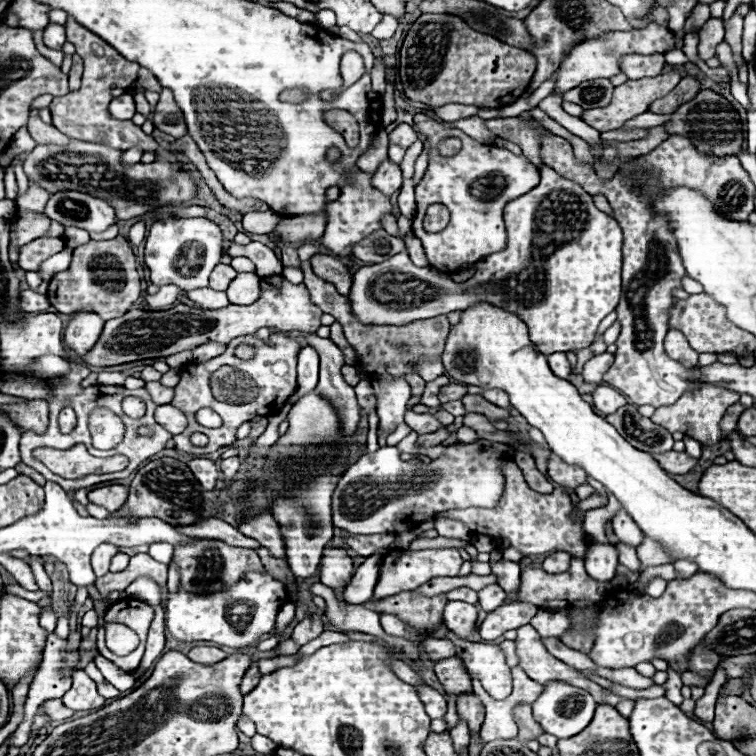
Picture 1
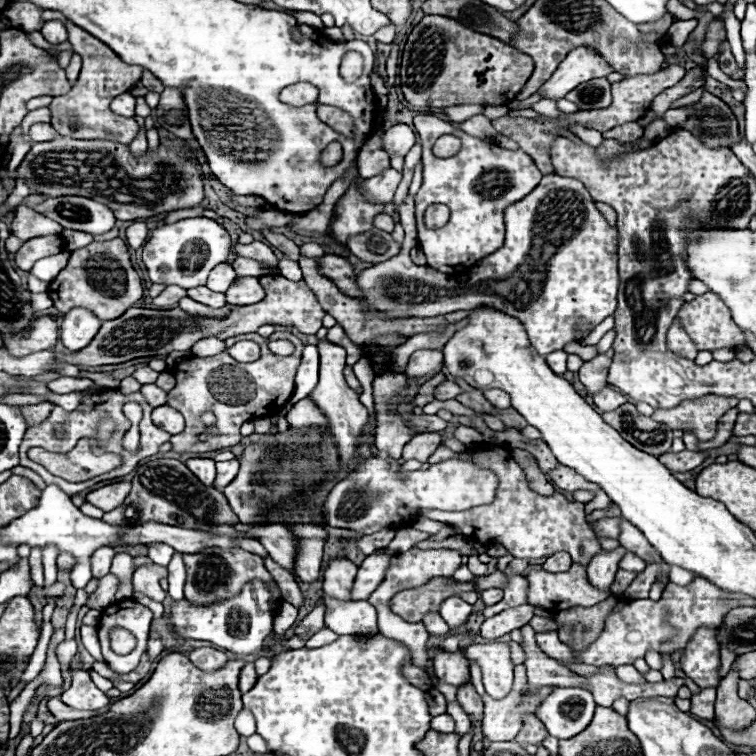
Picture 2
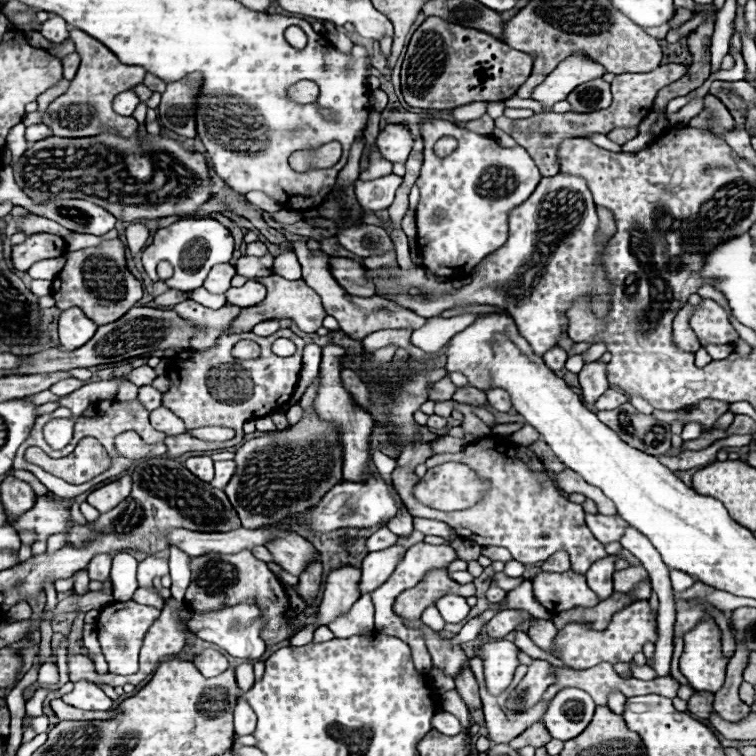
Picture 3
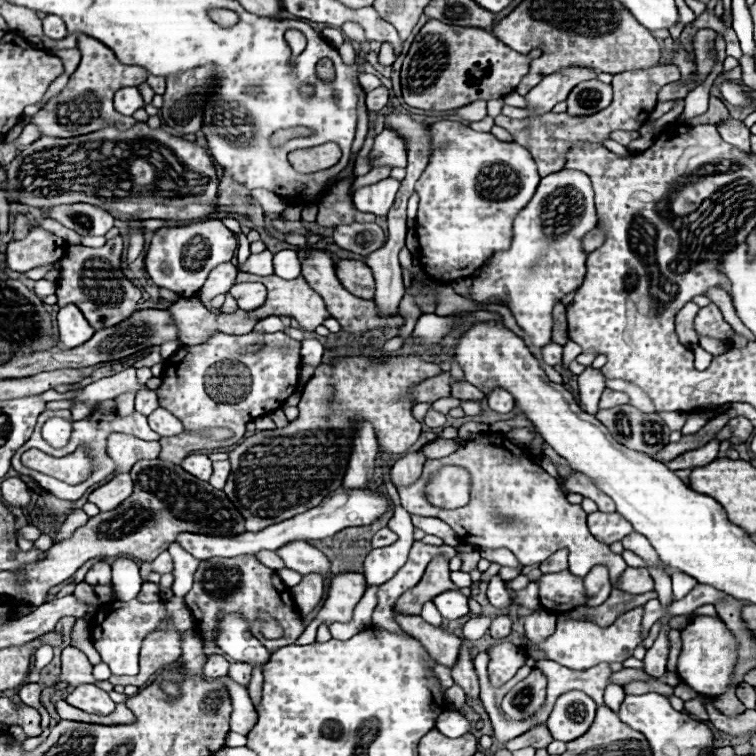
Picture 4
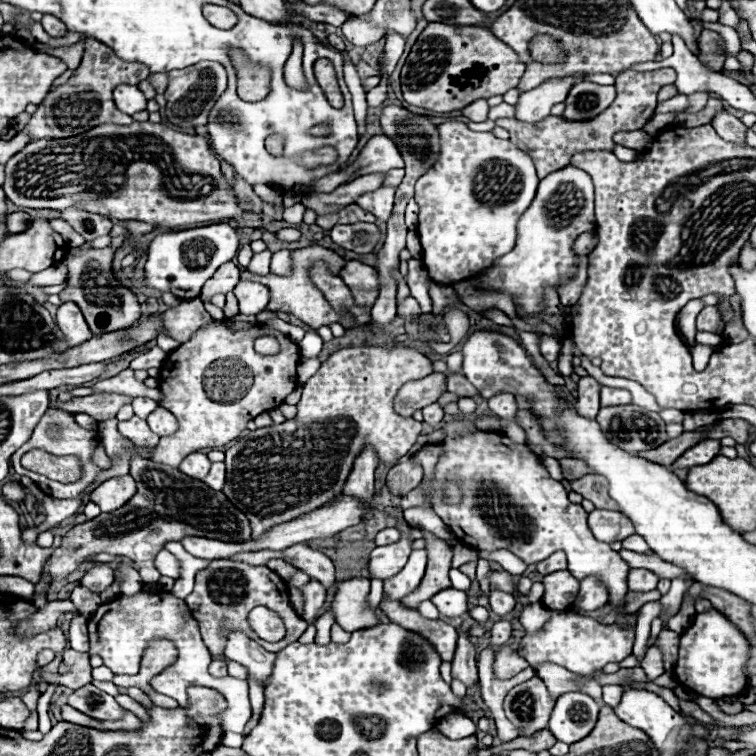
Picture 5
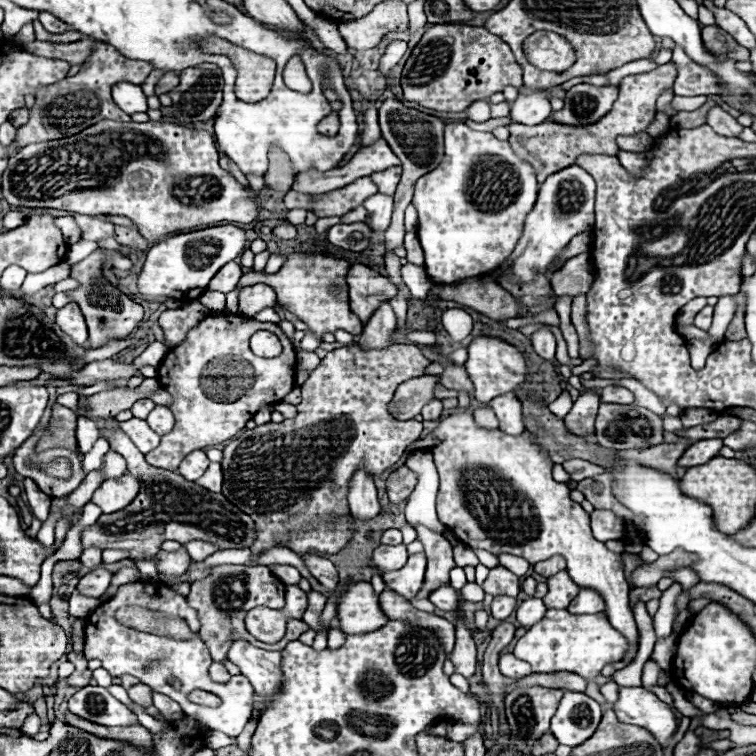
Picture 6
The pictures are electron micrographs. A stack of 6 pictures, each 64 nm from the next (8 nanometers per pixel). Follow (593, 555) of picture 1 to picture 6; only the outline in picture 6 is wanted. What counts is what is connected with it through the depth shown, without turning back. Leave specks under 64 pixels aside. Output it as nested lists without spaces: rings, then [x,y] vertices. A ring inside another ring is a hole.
[[[584,588],[568,606],[570,614],[596,614],[602,610],[604,610],[604,600],[594,590],[584,590]]]

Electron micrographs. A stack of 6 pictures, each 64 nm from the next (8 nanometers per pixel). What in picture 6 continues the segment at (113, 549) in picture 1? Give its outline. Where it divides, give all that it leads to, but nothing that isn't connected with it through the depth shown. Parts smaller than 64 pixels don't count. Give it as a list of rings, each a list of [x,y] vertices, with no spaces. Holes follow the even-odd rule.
[[[94,568],[84,578],[80,578],[76,590],[84,596],[100,598],[106,592],[106,588],[110,586],[110,580],[112,580],[112,572],[108,572],[104,568]]]

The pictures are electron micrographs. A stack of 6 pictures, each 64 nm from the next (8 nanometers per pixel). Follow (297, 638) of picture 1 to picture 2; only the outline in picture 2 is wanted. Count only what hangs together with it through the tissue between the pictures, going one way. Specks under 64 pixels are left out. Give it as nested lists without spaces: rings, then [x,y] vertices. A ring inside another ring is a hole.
[[[322,600],[316,604],[314,610],[308,614],[296,627],[295,634],[309,639],[318,630],[325,627],[325,605]]]

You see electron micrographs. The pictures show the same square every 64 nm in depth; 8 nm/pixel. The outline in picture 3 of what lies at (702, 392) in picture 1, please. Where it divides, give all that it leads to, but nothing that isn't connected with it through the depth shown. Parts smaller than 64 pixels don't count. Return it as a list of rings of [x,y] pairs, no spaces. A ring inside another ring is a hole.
[[[706,400],[706,402],[698,402],[694,406],[686,406],[682,410],[676,410],[676,412],[664,412],[664,410],[654,410],[654,416],[662,422],[672,422],[672,420],[682,420],[684,424],[688,422],[700,422],[702,424],[702,430],[708,432],[714,422],[724,414],[728,412],[728,402],[714,402],[714,400]]]

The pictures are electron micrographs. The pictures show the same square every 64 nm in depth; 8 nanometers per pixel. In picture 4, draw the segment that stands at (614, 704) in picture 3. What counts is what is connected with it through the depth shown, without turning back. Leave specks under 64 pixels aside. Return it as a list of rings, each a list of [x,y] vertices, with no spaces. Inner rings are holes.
[[[608,684],[608,686],[606,686],[606,706],[612,708],[614,712],[618,712],[624,696],[626,696],[626,694],[624,694],[622,686],[616,686],[616,684]]]

